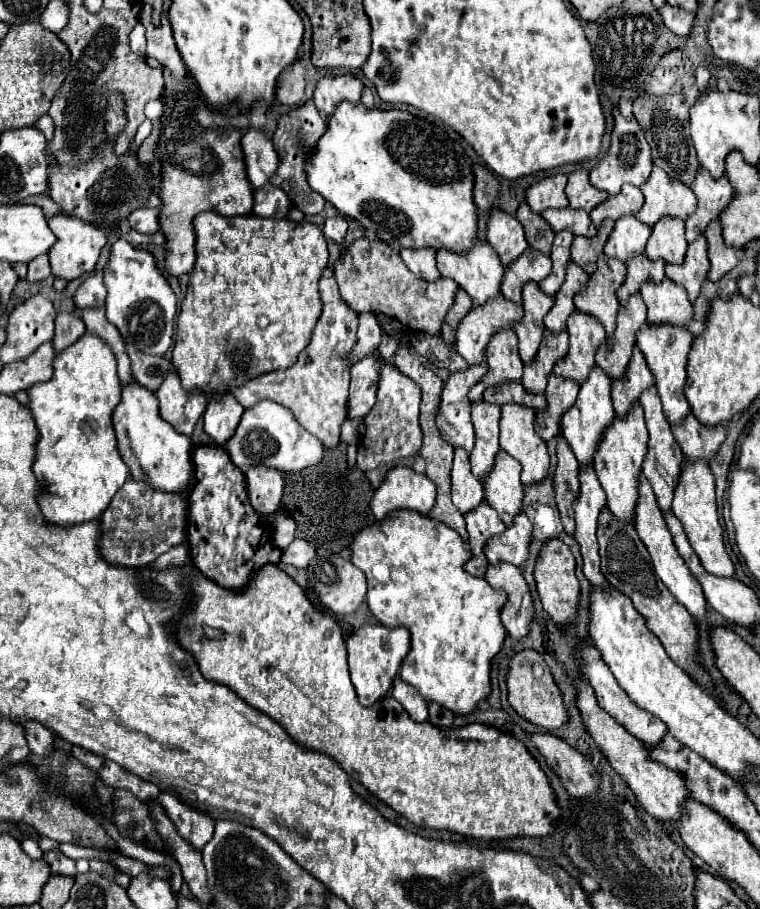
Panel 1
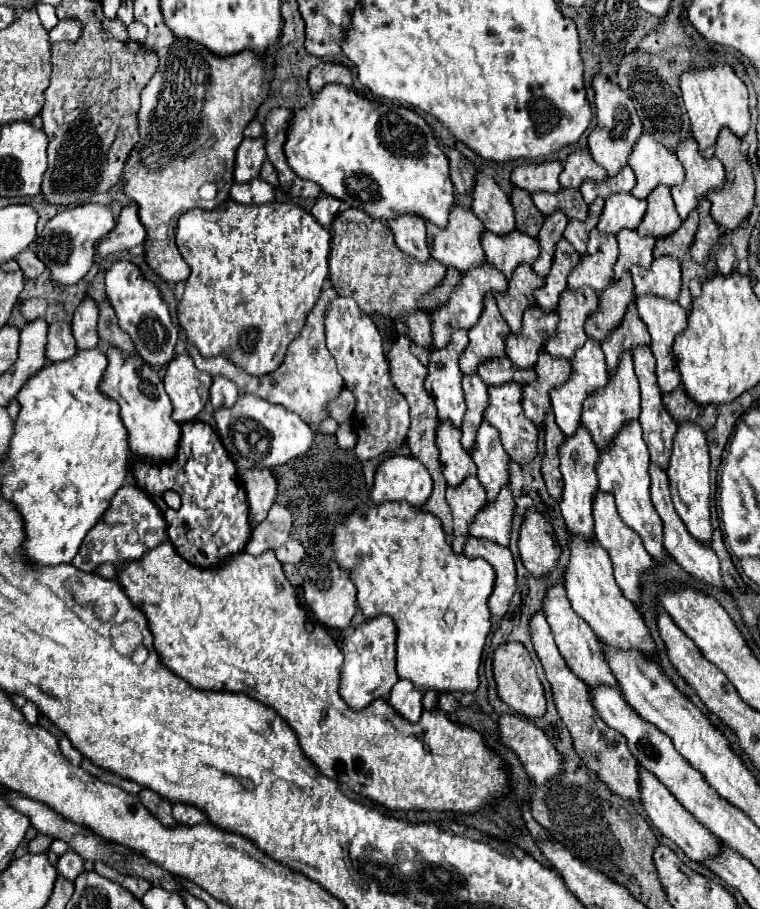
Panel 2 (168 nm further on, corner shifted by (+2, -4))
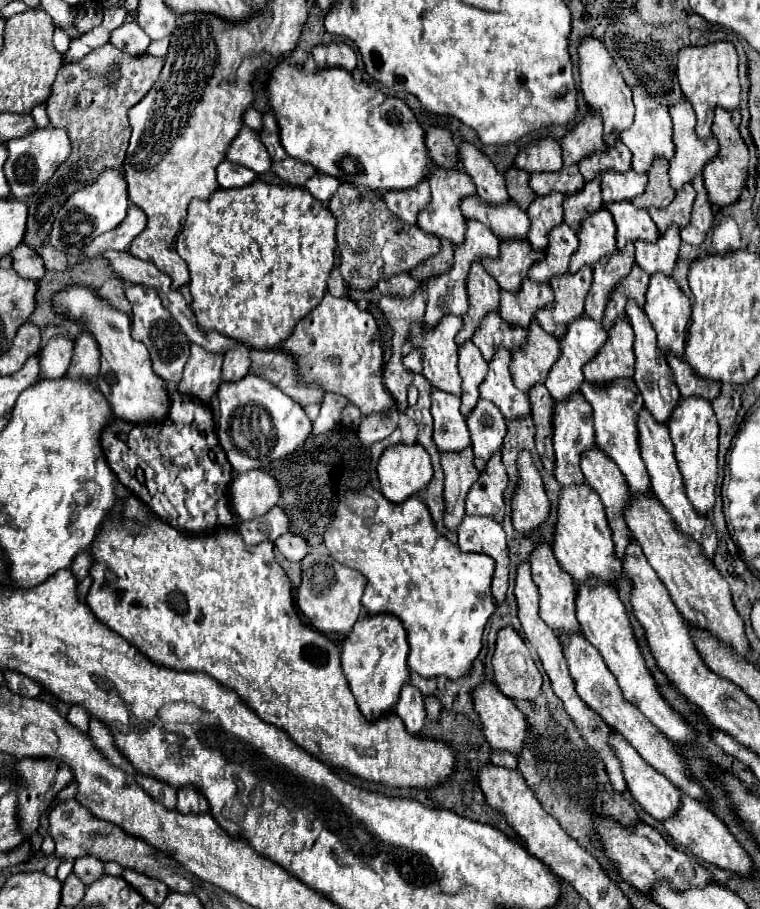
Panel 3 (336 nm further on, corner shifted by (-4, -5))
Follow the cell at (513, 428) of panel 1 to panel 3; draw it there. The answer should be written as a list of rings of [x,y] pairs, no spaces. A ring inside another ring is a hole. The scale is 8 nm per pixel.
[[[496,347],[496,353],[488,365],[490,365],[488,375],[480,383],[480,397],[492,401],[506,419],[528,417],[530,415],[528,395],[516,389],[510,375],[510,351],[504,347]]]

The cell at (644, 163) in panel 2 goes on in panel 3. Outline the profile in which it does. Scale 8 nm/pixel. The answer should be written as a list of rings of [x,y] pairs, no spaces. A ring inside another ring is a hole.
[[[632,87],[632,95],[634,95],[634,105],[636,105],[636,119],[634,123],[628,127],[628,131],[624,129],[624,133],[620,133],[620,141],[632,151],[632,167],[638,173],[648,173],[652,161],[656,157],[664,157],[664,159],[672,159],[674,157],[674,143],[672,143],[672,121],[670,121],[670,113],[668,107],[660,105],[656,99],[652,99],[644,87]]]

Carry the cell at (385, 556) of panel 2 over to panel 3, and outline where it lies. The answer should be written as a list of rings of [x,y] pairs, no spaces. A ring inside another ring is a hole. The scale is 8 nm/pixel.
[[[366,487],[360,493],[350,493],[350,497],[346,495],[346,491],[342,493],[336,517],[334,517],[334,521],[328,525],[328,529],[324,533],[324,545],[328,547],[332,559],[336,559],[338,563],[342,563],[346,567],[358,569],[368,579],[366,589],[364,589],[364,597],[362,597],[362,605],[366,607],[366,611],[370,615],[374,615],[374,613],[392,613],[392,615],[396,615],[402,621],[402,625],[406,629],[406,635],[408,635],[408,645],[410,645],[408,667],[412,671],[416,671],[422,677],[440,677],[442,675],[442,677],[448,677],[448,679],[458,679],[458,677],[462,677],[462,675],[466,675],[470,671],[472,661],[476,659],[476,655],[482,649],[484,625],[490,619],[490,615],[494,613],[494,601],[492,601],[492,593],[490,593],[490,581],[492,581],[492,573],[494,573],[494,561],[492,561],[492,557],[488,557],[484,553],[464,553],[464,551],[458,549],[458,545],[454,545],[444,535],[440,535],[436,531],[436,527],[434,527],[434,521],[432,521],[430,513],[428,513],[428,507],[418,497],[410,497],[408,501],[402,501],[400,505],[390,503],[390,501],[384,503],[382,493],[376,491],[376,489],[372,489],[372,487]]]

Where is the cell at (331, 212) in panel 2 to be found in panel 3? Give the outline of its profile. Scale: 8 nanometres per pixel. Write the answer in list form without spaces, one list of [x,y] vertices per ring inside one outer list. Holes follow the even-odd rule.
[[[316,173],[312,179],[308,179],[306,181],[306,189],[316,197],[316,199],[320,199],[320,201],[328,201],[332,195],[334,195],[334,191],[338,189],[338,185],[340,185],[340,181],[336,179],[336,177],[328,177],[328,175],[324,175],[324,173]]]

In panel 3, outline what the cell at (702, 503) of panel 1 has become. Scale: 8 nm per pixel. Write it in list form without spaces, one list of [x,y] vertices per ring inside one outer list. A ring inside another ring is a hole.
[[[680,397],[672,417],[668,417],[668,429],[676,447],[676,459],[684,477],[688,499],[698,513],[706,515],[714,505],[714,489],[718,479],[718,421],[712,403],[704,401],[702,397]]]

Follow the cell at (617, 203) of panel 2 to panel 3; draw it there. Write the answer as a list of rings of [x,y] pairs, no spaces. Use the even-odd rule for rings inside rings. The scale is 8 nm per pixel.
[[[606,169],[602,173],[604,203],[632,199],[634,195],[640,195],[646,187],[646,181],[648,181],[648,175],[636,173],[634,169],[628,169],[628,173],[616,173],[614,169]]]

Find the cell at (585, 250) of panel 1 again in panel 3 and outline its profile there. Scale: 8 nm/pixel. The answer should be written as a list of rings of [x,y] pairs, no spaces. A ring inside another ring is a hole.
[[[596,175],[592,181],[584,183],[584,189],[580,193],[574,193],[572,197],[564,199],[564,221],[576,231],[580,229],[580,221],[602,207],[602,189],[600,189],[600,175]]]

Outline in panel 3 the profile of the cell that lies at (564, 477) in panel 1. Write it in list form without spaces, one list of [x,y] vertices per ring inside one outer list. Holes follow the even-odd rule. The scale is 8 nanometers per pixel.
[[[540,383],[534,385],[528,393],[532,403],[532,421],[536,425],[536,449],[542,459],[542,465],[548,473],[554,471],[554,449],[552,449],[552,411],[554,401],[548,389]]]

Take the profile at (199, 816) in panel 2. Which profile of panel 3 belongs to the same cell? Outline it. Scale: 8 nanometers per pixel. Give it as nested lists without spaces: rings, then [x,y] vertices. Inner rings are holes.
[[[186,785],[184,789],[178,789],[176,809],[180,813],[206,813],[208,801],[202,793],[198,793],[198,789],[192,789],[192,785]]]

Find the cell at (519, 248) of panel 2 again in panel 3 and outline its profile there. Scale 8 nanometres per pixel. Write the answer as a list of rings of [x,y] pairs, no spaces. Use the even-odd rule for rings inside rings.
[[[472,195],[460,201],[460,209],[464,217],[488,225],[498,239],[524,239],[530,227],[528,215],[512,199],[508,199],[508,205],[484,205],[478,195]]]

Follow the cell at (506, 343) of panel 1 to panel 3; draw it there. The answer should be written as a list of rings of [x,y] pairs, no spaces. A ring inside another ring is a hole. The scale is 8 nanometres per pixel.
[[[472,261],[468,273],[468,313],[462,317],[464,325],[456,335],[456,343],[472,339],[472,333],[480,325],[482,317],[490,311],[498,311],[500,303],[500,285],[492,281],[492,275],[484,269],[480,261]]]

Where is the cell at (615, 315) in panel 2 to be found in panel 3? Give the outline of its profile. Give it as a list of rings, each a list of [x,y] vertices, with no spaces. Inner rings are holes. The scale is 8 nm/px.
[[[634,245],[624,247],[624,251],[616,249],[616,253],[608,253],[604,261],[598,261],[594,269],[592,287],[586,297],[586,315],[594,321],[602,321],[606,301],[616,287],[616,283],[630,273],[634,265]]]

